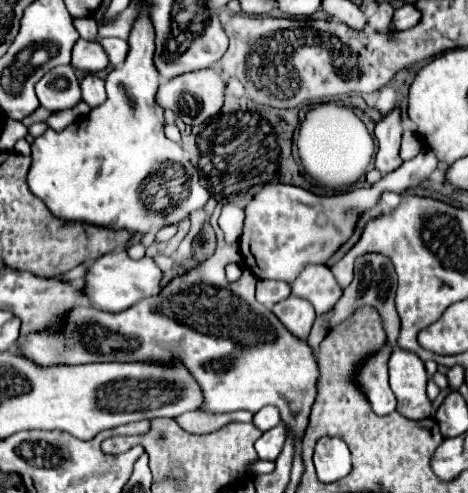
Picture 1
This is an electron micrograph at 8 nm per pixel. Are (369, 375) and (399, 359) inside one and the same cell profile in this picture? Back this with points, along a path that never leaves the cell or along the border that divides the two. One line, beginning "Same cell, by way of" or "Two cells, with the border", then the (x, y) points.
Two cells, with the border (393, 347), (392, 353), (390, 354), (389, 360), (387, 361), (387, 371), (390, 388), (395, 392), (397, 398), (397, 411)

